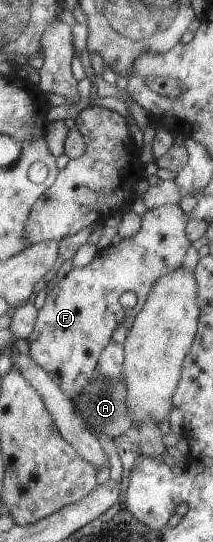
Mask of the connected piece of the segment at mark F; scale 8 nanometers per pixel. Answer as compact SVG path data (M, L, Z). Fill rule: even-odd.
M179 204L162 205L157 209L148 209L141 216L140 230L120 244L110 244L98 250L95 258L82 268L74 268L58 282L54 289L47 294L43 307L38 311L33 331L28 336L29 356L48 372L50 378L60 387L60 390L73 401L81 398L85 389L96 376L98 356L112 338L112 332L118 324L124 322L127 316L135 317L143 309L151 290L156 286L159 278L173 270L180 269L191 248L191 241L187 237L186 214ZM132 290L137 296L137 303L133 309L124 309L120 305L120 296Z

